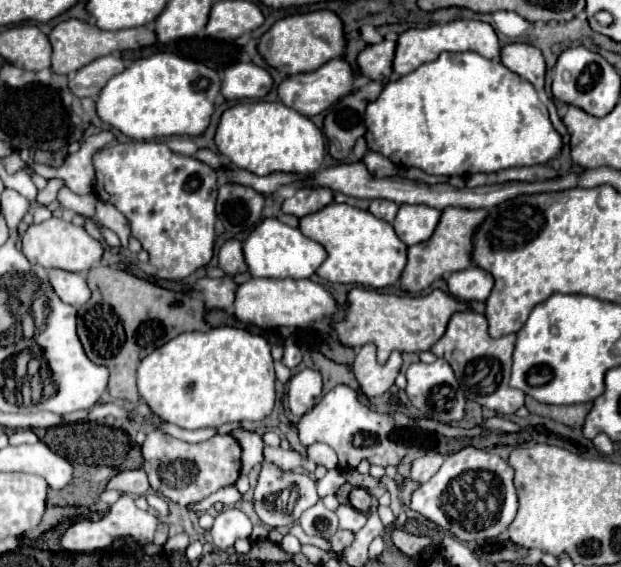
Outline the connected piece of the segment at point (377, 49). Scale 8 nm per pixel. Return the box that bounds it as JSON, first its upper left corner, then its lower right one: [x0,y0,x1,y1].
[356,41,396,81]

